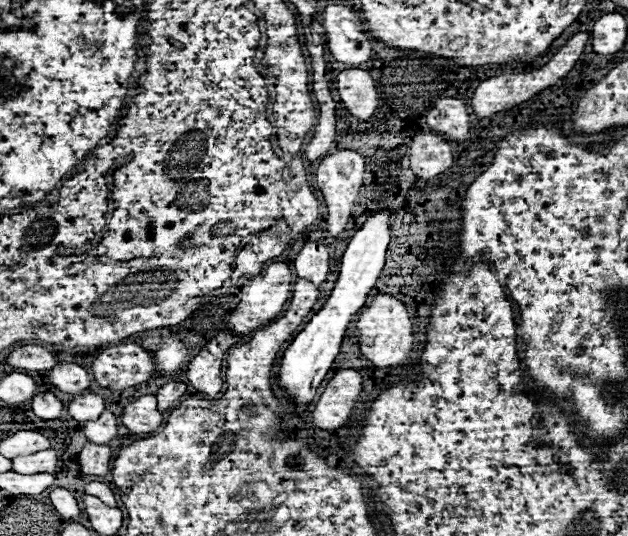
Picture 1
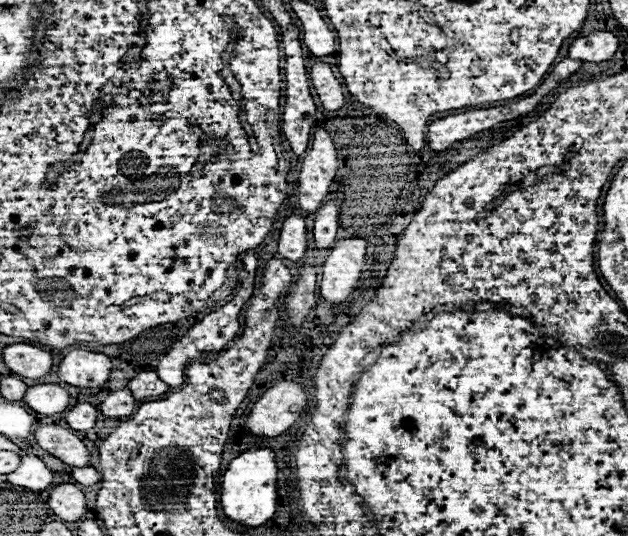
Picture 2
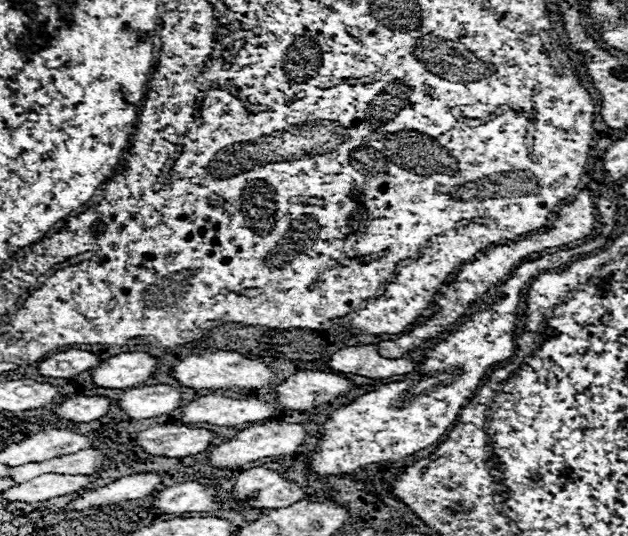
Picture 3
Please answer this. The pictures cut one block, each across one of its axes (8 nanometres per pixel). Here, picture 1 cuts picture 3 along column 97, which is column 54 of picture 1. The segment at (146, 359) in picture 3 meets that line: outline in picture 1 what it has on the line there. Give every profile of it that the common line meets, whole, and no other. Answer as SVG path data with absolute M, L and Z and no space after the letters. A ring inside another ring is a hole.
M60 362L50 370L52 384L68 394L84 394L90 388L90 374L86 368L72 364L72 362Z

